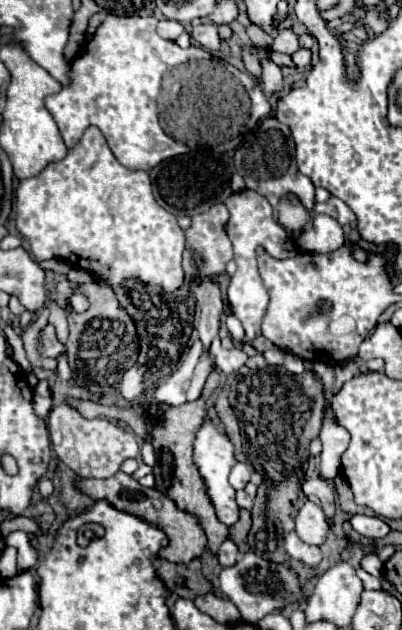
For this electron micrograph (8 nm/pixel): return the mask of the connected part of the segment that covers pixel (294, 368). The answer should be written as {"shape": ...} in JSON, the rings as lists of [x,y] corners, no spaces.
{"shape":[[[287,354],[287,358],[285,358],[285,368],[287,368],[291,374],[301,374],[301,372],[305,372],[303,360],[297,358],[297,356],[293,356],[293,354]]]}

